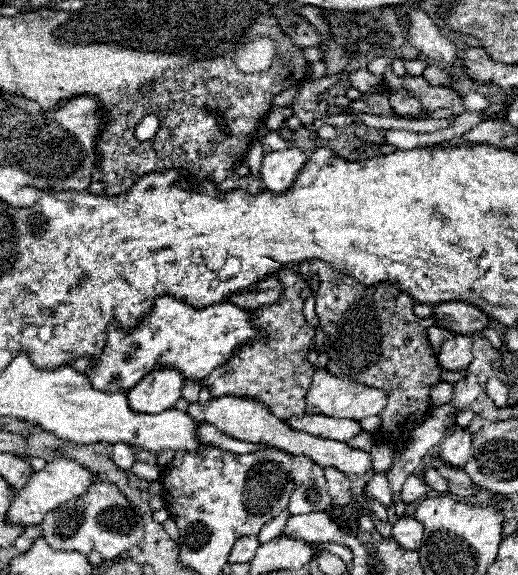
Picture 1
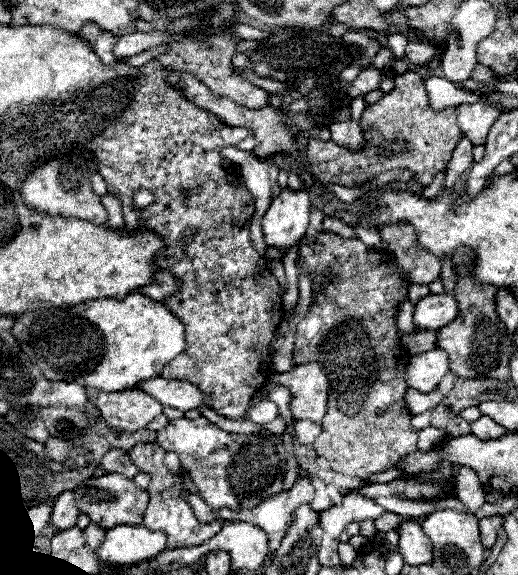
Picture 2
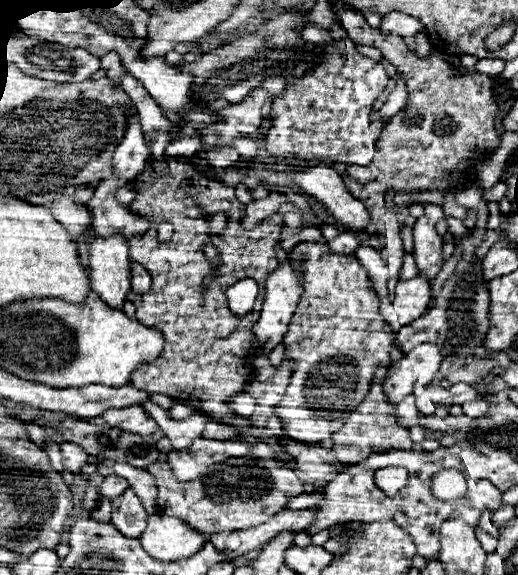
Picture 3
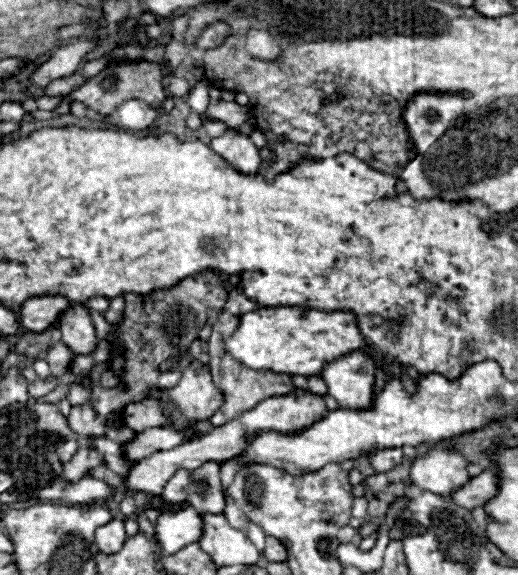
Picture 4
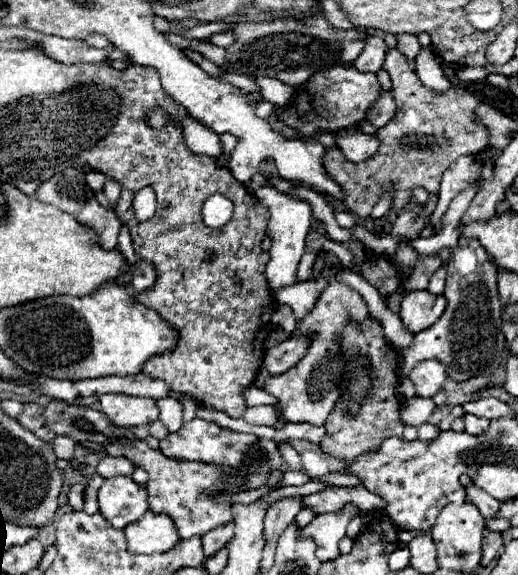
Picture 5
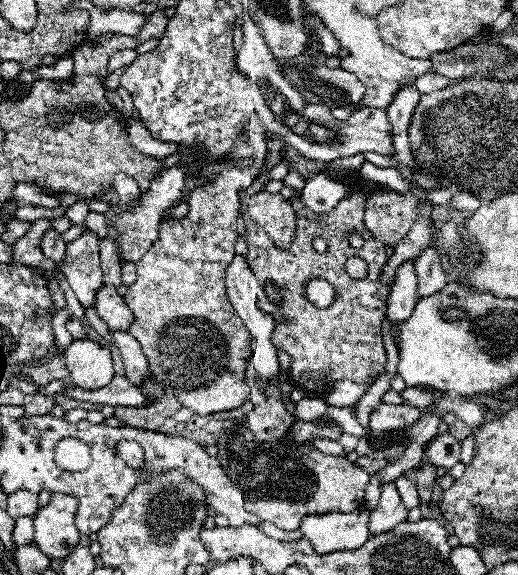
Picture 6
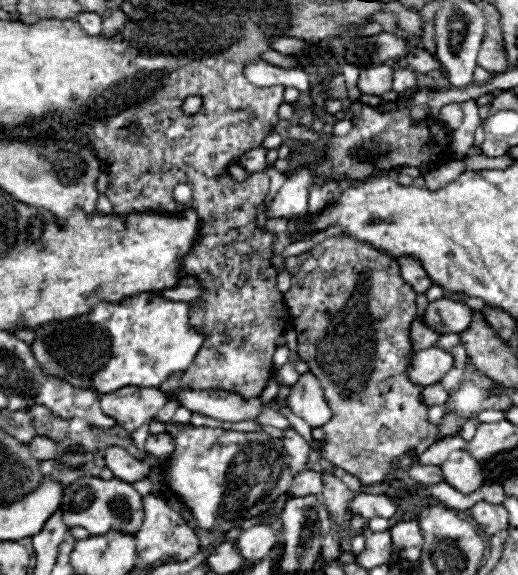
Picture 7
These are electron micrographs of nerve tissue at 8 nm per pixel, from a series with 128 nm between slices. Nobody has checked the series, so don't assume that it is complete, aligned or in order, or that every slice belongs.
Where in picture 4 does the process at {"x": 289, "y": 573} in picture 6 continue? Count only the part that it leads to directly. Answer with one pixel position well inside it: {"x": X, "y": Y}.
{"x": 274, "y": 552}

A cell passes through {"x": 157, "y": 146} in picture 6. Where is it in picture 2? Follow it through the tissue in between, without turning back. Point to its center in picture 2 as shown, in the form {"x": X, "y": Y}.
{"x": 350, "y": 134}

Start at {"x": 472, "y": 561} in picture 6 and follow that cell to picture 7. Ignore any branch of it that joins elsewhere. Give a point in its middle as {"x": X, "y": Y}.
{"x": 11, "y": 559}

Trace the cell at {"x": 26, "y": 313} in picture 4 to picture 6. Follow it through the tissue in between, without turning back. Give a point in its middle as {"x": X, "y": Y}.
{"x": 109, "y": 306}

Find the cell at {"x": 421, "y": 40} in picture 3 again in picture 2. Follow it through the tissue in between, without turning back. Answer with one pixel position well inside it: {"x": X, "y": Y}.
{"x": 441, "y": 92}

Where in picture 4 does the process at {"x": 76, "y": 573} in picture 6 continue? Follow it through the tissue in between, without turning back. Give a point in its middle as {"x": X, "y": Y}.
{"x": 110, "y": 538}

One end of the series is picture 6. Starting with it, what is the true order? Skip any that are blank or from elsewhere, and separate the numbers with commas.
6, 3, 5, 2, 7, 1, 4

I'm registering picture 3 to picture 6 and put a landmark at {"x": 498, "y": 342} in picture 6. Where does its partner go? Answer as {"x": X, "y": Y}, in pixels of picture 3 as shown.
{"x": 22, "y": 342}

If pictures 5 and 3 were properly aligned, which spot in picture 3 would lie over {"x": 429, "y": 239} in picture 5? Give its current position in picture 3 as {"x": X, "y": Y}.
{"x": 425, "y": 225}

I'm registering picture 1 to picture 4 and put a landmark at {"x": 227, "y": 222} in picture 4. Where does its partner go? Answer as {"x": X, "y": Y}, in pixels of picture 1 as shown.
{"x": 290, "y": 228}

